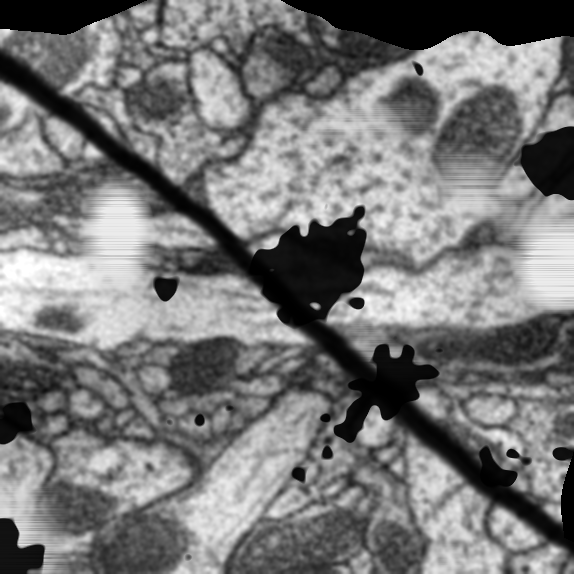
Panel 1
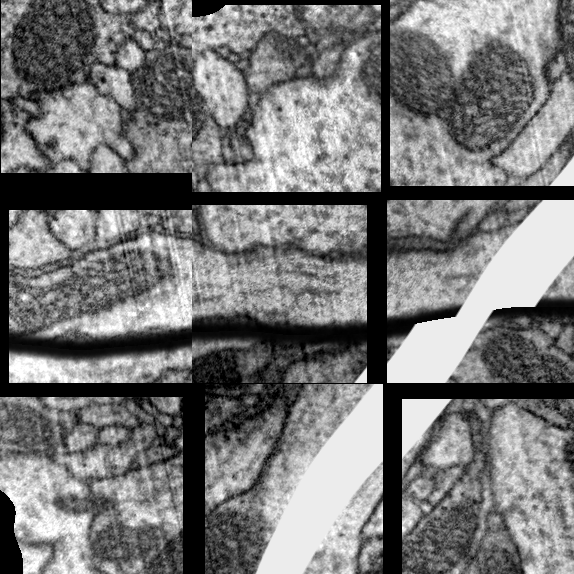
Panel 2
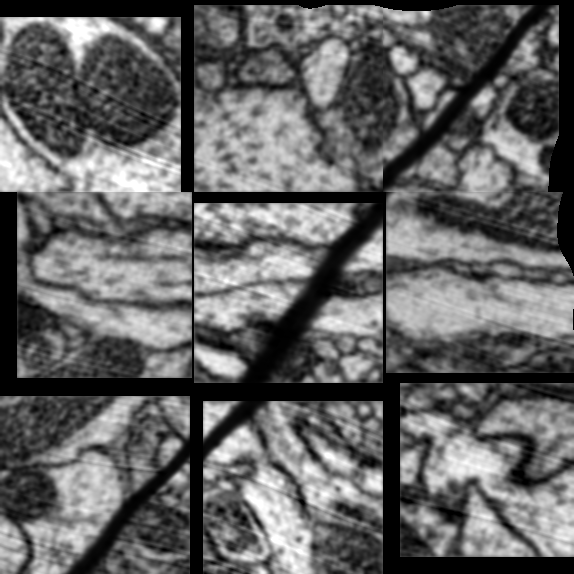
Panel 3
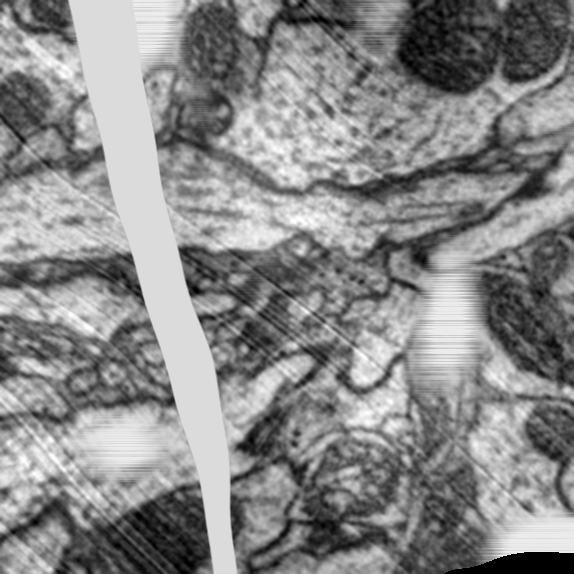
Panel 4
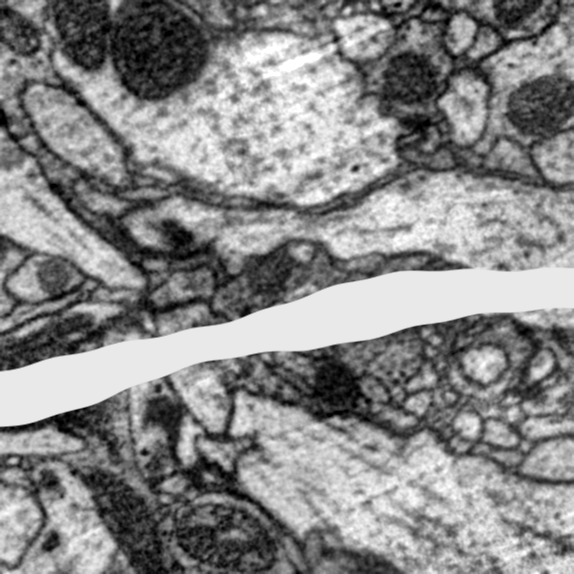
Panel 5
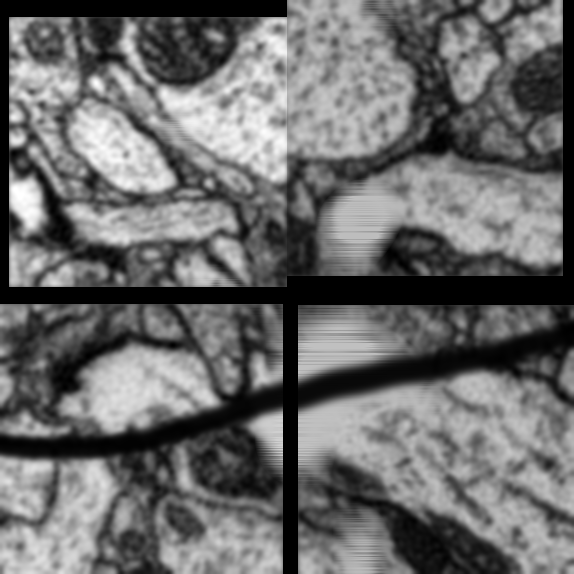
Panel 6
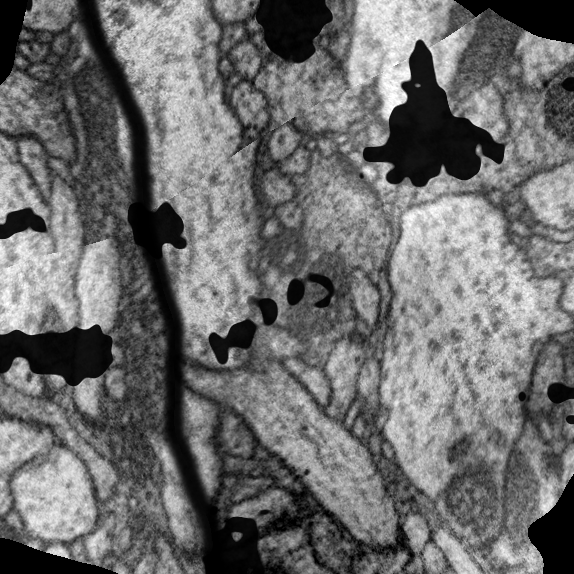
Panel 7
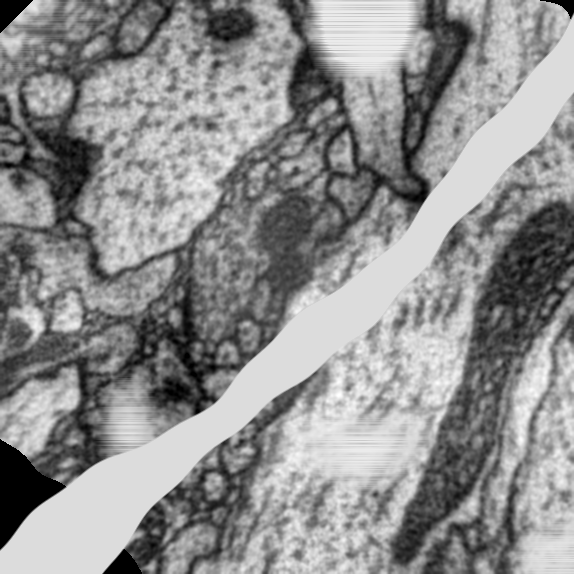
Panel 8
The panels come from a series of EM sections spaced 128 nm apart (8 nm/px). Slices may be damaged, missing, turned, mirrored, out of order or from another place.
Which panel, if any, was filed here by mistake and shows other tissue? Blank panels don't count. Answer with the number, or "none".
none

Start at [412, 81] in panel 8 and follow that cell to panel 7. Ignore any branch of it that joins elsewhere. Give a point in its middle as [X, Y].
[244, 487]

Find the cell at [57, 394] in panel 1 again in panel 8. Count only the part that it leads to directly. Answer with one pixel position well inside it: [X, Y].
[215, 486]

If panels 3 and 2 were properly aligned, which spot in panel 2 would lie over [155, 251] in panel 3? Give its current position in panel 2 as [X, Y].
[419, 265]

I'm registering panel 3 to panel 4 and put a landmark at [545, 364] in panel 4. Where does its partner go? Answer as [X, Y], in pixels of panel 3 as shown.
[27, 443]

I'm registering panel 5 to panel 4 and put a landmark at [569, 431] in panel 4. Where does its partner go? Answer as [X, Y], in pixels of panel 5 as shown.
[32, 475]

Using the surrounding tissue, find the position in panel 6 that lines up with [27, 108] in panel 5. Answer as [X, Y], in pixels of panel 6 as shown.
[45, 110]

